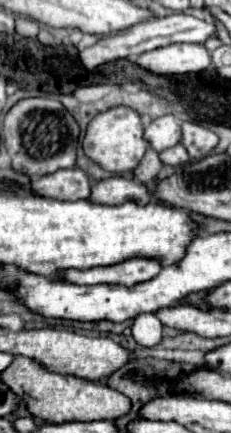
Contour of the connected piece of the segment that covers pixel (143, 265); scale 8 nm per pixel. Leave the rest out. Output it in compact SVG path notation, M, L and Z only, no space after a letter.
M130 258L114 266L100 266L100 268L88 268L88 270L62 270L60 276L66 284L122 284L122 286L134 286L146 280L152 280L160 272L162 264L158 260L148 258Z

